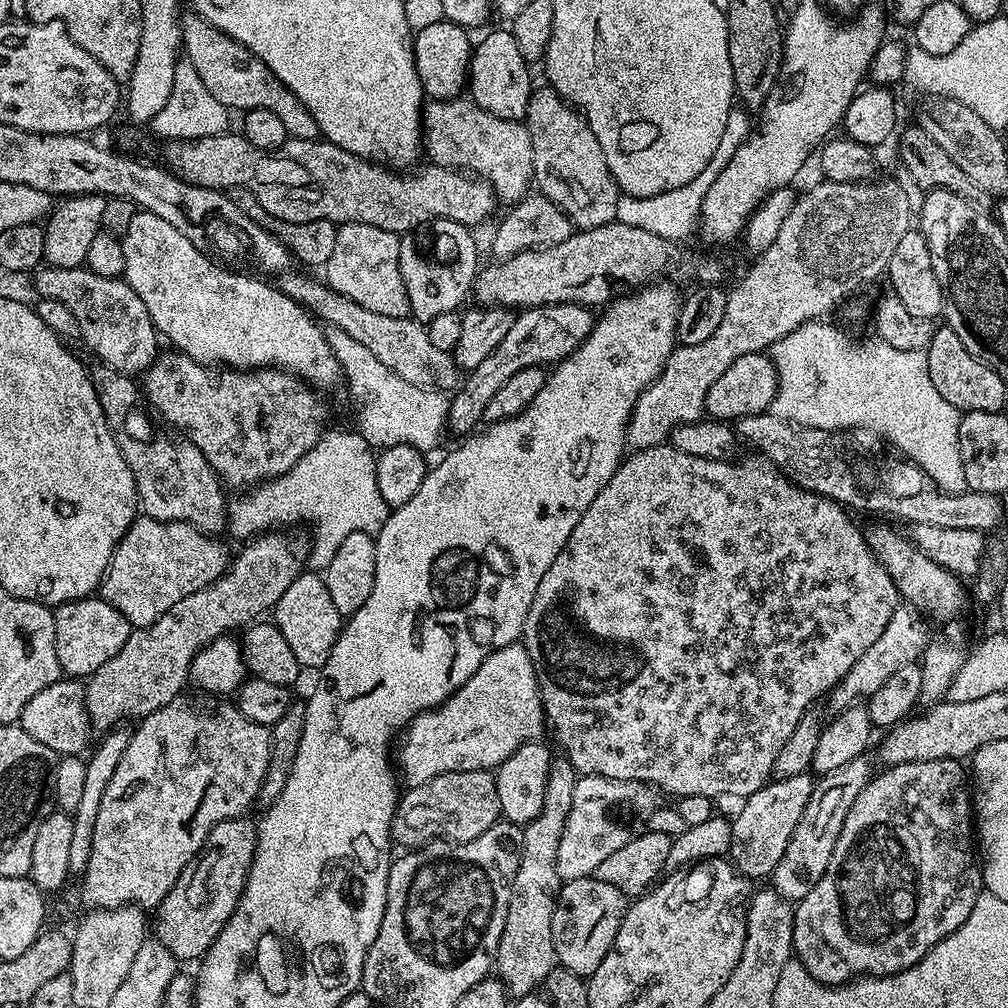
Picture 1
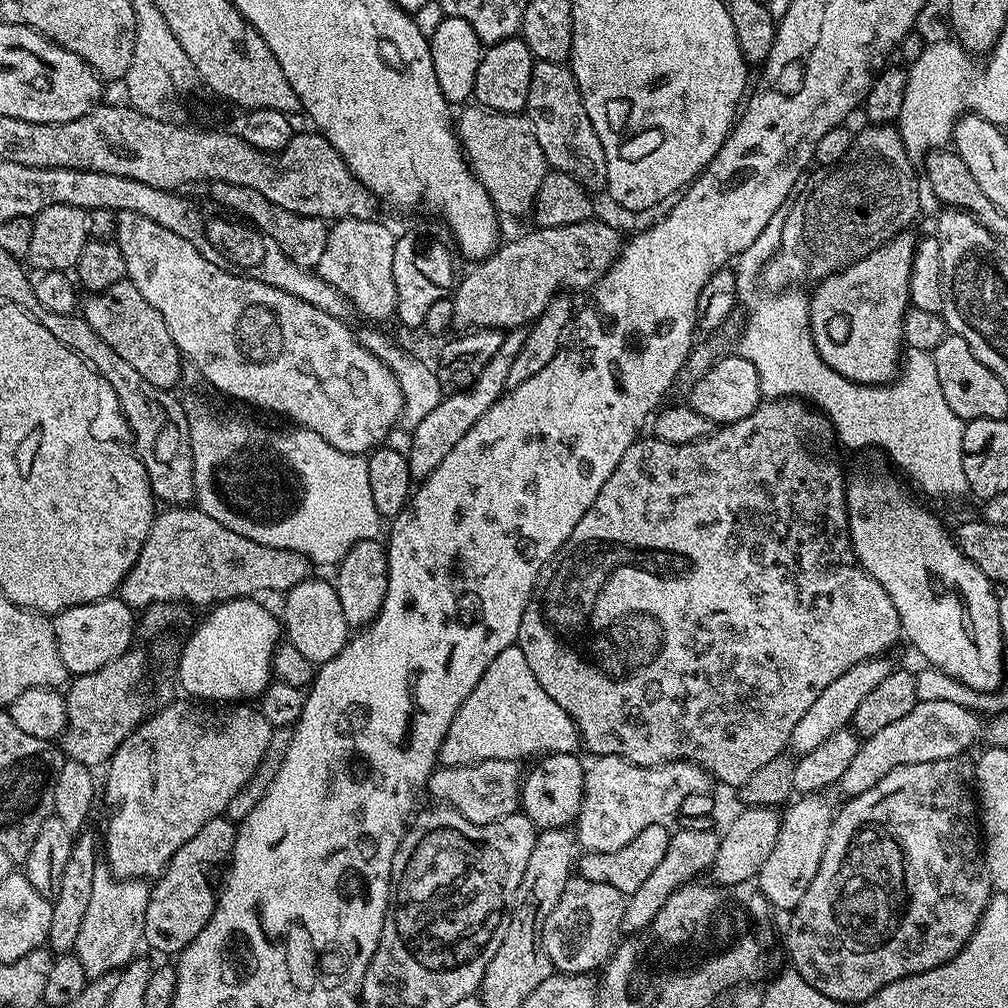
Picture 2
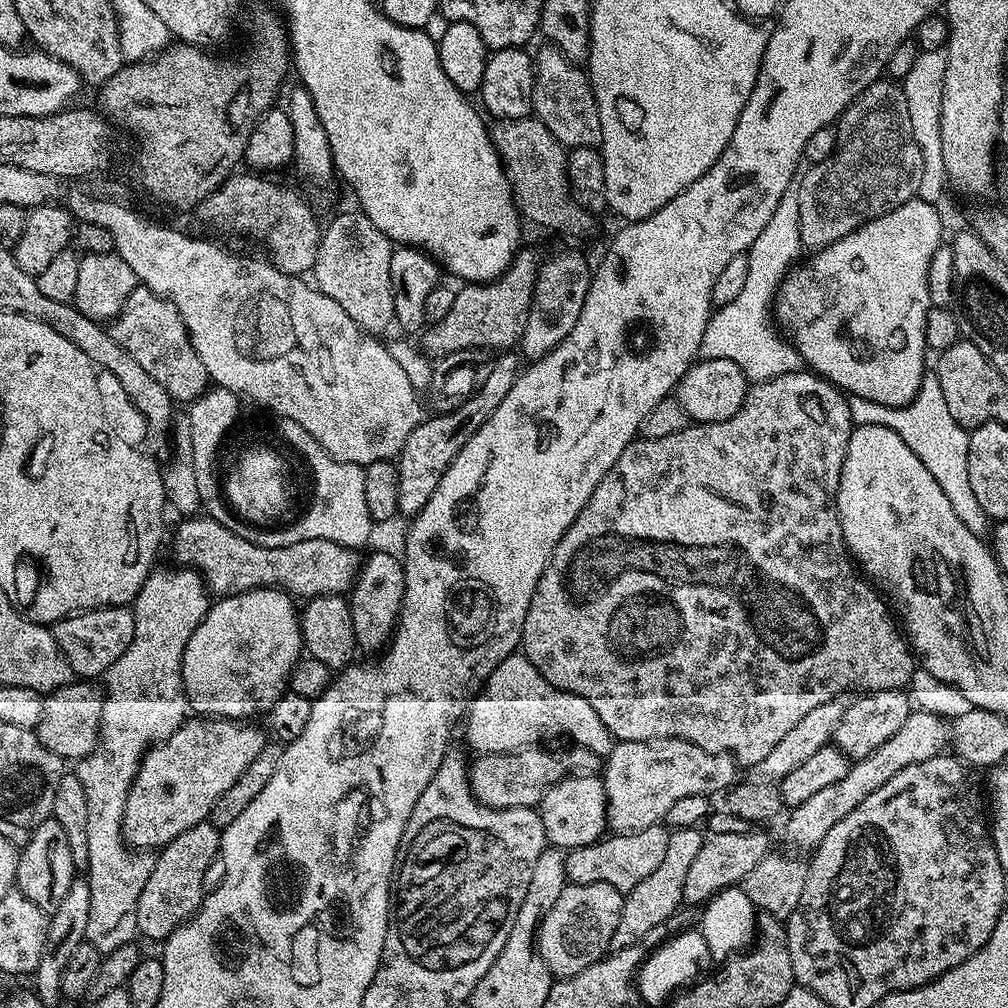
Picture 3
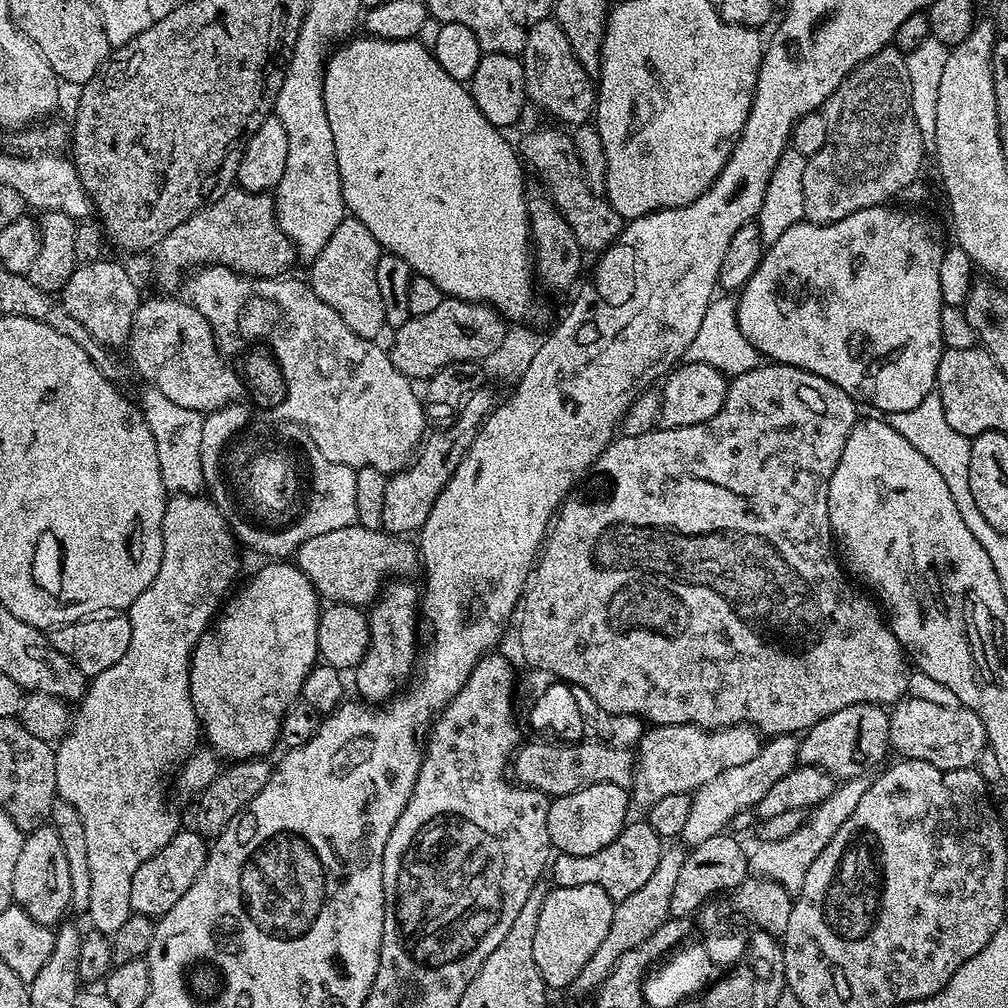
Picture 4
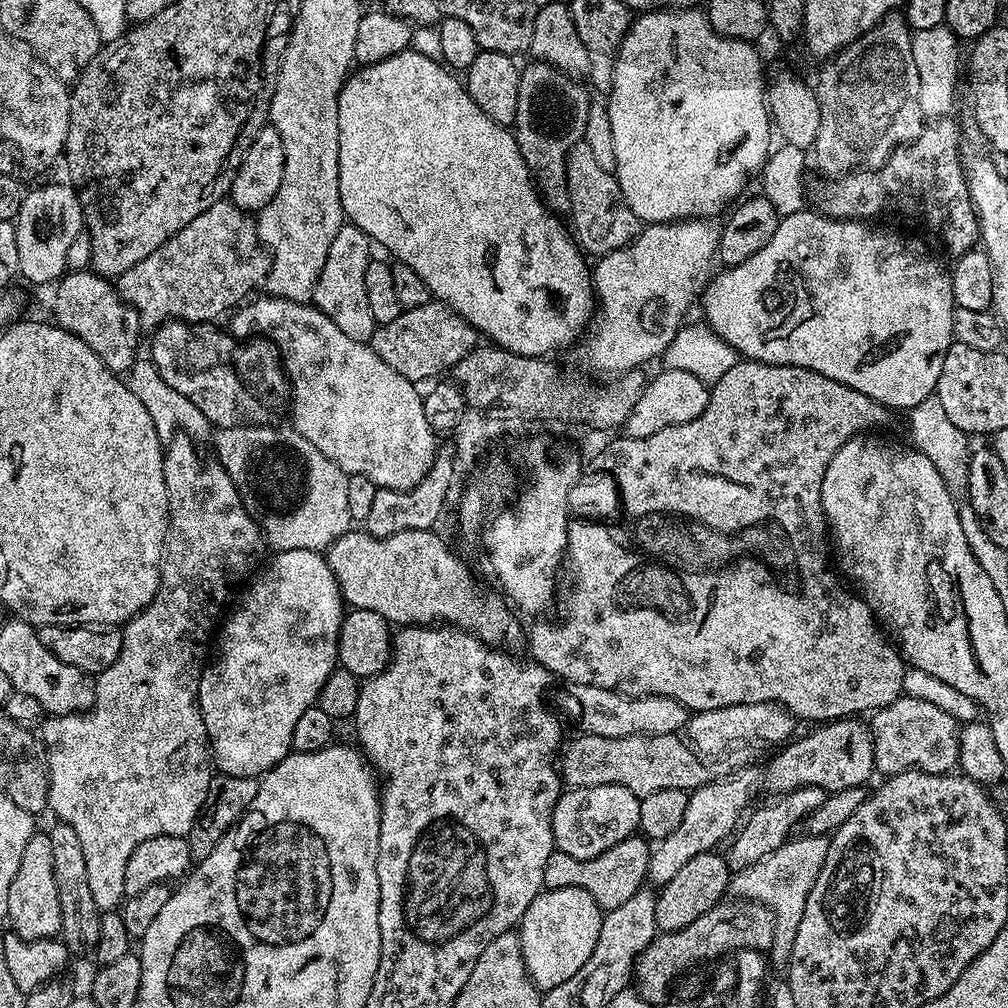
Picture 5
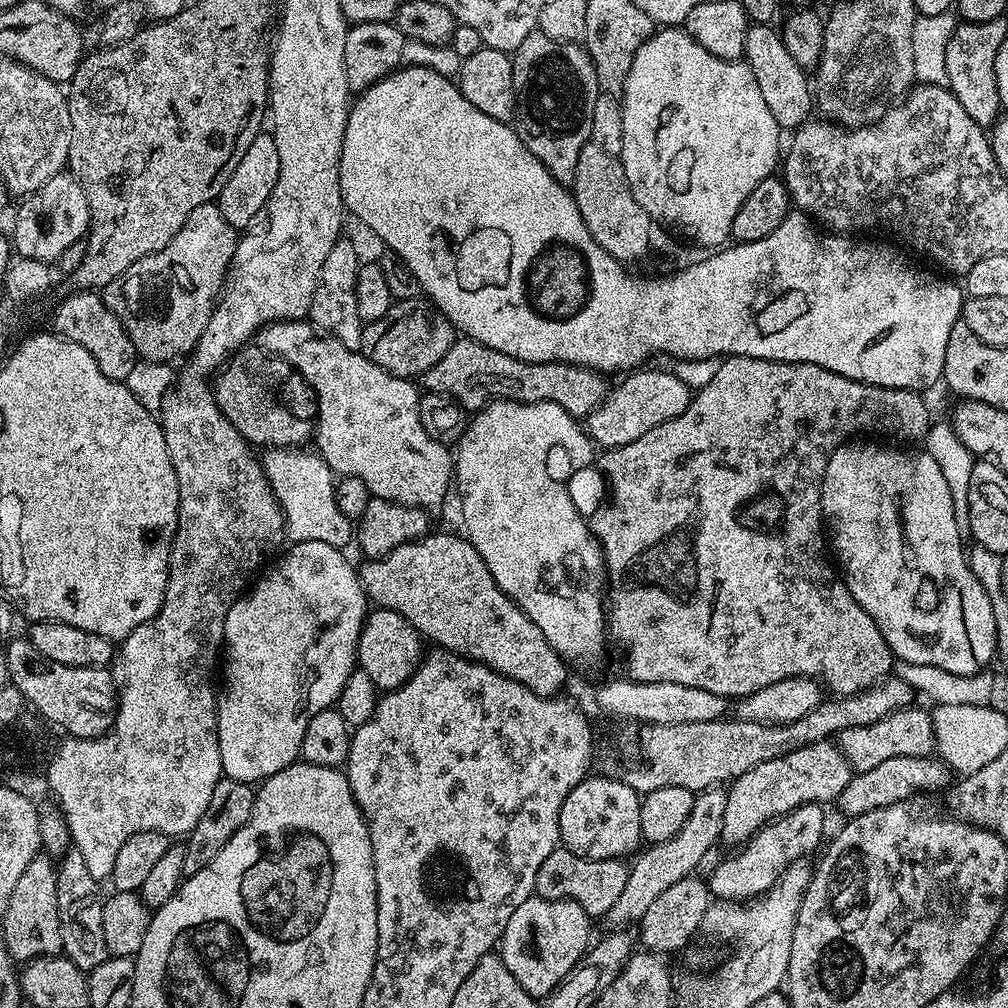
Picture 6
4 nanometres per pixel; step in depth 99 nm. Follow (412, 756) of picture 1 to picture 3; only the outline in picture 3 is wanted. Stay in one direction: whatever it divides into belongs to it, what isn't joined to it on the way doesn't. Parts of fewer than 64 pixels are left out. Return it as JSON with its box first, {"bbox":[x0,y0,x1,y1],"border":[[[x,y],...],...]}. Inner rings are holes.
{"bbox":[463,654,614,758],"border":[[[523,654],[507,656],[488,675],[484,687],[472,697],[463,724],[464,736],[476,754],[527,748],[535,745],[543,732],[565,732],[573,745],[590,750],[601,758],[610,754],[614,743],[610,730],[602,726],[594,706],[590,706],[586,698],[578,698],[578,694],[563,692],[546,682]]]}

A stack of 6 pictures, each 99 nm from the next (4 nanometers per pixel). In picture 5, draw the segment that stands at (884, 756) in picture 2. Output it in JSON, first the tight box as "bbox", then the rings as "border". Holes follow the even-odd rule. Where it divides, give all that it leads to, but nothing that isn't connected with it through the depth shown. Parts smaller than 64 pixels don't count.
{"bbox":[730,834,830,966],"border":[[[800,834],[749,868],[739,869],[731,877],[730,892],[733,897],[758,898],[776,919],[776,933],[772,939],[770,955],[773,962],[780,966],[788,963],[794,946],[794,934],[798,934],[798,922],[802,922],[802,910],[806,910],[806,898],[810,898],[810,890],[814,890],[814,882],[826,862],[829,850],[830,839],[827,835]]]}

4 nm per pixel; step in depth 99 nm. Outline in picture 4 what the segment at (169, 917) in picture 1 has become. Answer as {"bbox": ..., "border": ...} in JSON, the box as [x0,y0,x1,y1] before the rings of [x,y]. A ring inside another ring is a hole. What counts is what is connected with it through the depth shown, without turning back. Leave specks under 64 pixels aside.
{"bbox":[130,830,209,918],"border":[[[181,830],[174,838],[170,838],[170,842],[166,842],[166,846],[162,846],[162,850],[158,850],[158,854],[154,854],[154,858],[146,858],[146,862],[142,862],[142,866],[138,866],[134,873],[134,882],[130,882],[130,906],[133,913],[153,918],[165,916],[174,902],[178,902],[178,898],[182,898],[182,894],[194,886],[208,857],[209,847],[209,841],[199,832]]]}

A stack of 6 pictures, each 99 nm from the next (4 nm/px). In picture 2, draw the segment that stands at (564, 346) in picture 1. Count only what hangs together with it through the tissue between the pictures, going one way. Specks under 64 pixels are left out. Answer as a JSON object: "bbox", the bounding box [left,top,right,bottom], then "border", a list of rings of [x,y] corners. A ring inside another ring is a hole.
{"bbox":[406,330,524,482],"border":[[[520,330],[509,331],[498,354],[490,358],[490,363],[482,369],[482,374],[478,374],[475,382],[461,392],[447,393],[440,399],[438,406],[434,406],[434,410],[430,410],[430,414],[426,414],[426,418],[422,418],[422,422],[411,429],[412,445],[406,448],[406,455],[413,481],[423,482],[440,465],[442,458],[446,458],[454,446],[458,446],[462,434],[466,434],[466,430],[470,430],[470,426],[474,426],[474,422],[478,422],[478,418],[482,418],[482,414],[486,414],[486,410],[490,410],[490,406],[494,406],[494,402],[504,395],[506,377],[510,374],[514,358],[518,358],[518,350],[522,350],[524,335]]]}

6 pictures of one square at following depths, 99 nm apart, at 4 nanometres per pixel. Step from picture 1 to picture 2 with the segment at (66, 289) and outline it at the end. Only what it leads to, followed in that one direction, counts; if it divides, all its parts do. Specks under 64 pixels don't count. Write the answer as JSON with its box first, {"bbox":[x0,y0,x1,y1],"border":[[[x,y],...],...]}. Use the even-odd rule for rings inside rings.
{"bbox":[82,278,182,389],"border":[[[125,278],[114,286],[110,286],[101,292],[93,292],[85,295],[82,300],[82,315],[86,322],[110,346],[125,362],[130,362],[146,382],[155,388],[175,389],[175,384],[180,380],[180,364],[182,357],[178,346],[170,338],[166,330],[166,322],[162,322],[162,314],[138,294],[138,286]]]}

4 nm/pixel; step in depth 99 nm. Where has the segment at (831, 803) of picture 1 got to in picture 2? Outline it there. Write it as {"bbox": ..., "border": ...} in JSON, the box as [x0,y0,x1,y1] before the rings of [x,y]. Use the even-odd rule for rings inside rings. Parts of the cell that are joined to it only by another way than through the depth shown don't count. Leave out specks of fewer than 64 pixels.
{"bbox":[758,792,834,910],"border":[[[810,792],[793,799],[783,809],[778,842],[770,850],[758,877],[760,893],[767,898],[773,909],[791,910],[806,898],[818,866],[822,866],[822,854],[826,854],[826,842],[830,838],[830,826],[834,815],[834,804],[827,800],[824,792]]]}

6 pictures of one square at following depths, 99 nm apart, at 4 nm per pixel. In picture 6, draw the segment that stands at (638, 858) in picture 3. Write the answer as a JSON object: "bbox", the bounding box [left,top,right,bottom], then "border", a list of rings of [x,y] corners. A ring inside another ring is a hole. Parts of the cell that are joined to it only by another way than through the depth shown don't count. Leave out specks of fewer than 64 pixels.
{"bbox":[535,846,629,918],"border":[[[558,846],[550,854],[550,858],[546,858],[542,866],[538,866],[535,895],[547,900],[573,900],[589,918],[602,918],[607,915],[610,906],[618,902],[619,895],[626,887],[628,870],[629,865],[623,859],[591,860]]]}

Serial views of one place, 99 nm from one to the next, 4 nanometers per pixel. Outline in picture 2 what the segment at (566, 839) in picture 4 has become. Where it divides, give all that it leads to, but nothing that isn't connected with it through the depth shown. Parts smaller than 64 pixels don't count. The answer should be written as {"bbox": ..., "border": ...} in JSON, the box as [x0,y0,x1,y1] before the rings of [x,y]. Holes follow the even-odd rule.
{"bbox":[520,752,585,829],"border":[[[570,752],[544,754],[535,761],[532,769],[527,769],[522,780],[520,803],[523,815],[537,829],[566,828],[580,815],[580,803],[584,797],[585,765],[580,765],[579,755]]]}

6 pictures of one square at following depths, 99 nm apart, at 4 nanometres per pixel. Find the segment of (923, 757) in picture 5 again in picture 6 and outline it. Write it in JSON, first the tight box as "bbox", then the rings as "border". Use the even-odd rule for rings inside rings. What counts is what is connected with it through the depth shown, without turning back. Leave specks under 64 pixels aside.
{"bbox":[838,706,936,773],"border":[[[919,706],[903,708],[870,726],[854,726],[854,730],[842,730],[838,737],[838,747],[840,753],[848,759],[853,773],[871,770],[890,758],[905,758],[906,755],[931,757],[936,747],[932,717]]]}

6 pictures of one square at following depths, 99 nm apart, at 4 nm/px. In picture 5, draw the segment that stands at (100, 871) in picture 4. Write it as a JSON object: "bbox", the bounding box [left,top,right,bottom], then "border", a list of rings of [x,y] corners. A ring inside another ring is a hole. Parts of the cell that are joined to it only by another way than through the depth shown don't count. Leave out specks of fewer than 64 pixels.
{"bbox":[38,434,262,913],"border":[[[177,434],[172,437],[164,450],[164,477],[168,495],[168,537],[164,539],[164,559],[160,562],[160,585],[156,597],[132,620],[123,625],[122,654],[114,658],[114,666],[110,666],[95,677],[96,697],[91,709],[87,712],[71,712],[69,716],[45,715],[38,729],[38,739],[44,743],[44,748],[48,752],[48,808],[56,815],[55,819],[59,823],[74,826],[74,830],[78,833],[78,838],[82,841],[82,854],[86,854],[86,875],[90,881],[90,894],[94,894],[94,902],[99,906],[101,913],[119,909],[125,899],[126,862],[130,862],[130,854],[134,846],[146,842],[146,838],[187,837],[189,830],[192,829],[192,823],[198,818],[200,808],[206,802],[208,787],[214,775],[214,761],[206,734],[206,722],[202,722],[200,703],[196,701],[200,673],[204,671],[206,661],[209,659],[208,643],[212,640],[212,631],[215,628],[217,631],[218,621],[225,611],[224,603],[227,602],[232,587],[239,580],[247,581],[253,575],[257,567],[256,555],[260,552],[260,544],[262,548],[259,523],[254,519],[245,497],[236,488],[230,473],[218,462],[203,464],[199,454],[196,453],[195,446],[191,443],[195,444],[187,435]]]}

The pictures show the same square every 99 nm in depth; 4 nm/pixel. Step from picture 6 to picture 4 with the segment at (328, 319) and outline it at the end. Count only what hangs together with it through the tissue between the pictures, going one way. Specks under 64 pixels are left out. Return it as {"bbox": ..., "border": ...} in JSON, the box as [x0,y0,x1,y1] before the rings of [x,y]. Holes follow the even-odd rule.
{"bbox":[310,218,386,340],"border":[[[345,218],[310,264],[314,294],[318,294],[318,298],[322,298],[322,302],[326,302],[326,306],[330,306],[330,310],[354,330],[354,334],[367,340],[376,340],[379,332],[386,328],[382,293],[378,290],[378,258],[381,254],[381,246],[374,234],[370,234],[360,220]]]}

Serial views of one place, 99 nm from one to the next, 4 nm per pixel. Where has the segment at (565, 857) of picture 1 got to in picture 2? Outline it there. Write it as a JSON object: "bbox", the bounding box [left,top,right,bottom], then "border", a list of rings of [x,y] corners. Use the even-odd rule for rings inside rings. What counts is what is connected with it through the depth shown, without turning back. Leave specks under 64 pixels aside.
{"bbox":[574,756,714,852],"border":[[[598,756],[587,765],[584,774],[584,797],[580,803],[580,815],[574,821],[574,831],[579,847],[584,852],[609,852],[626,846],[646,826],[663,824],[669,818],[675,817],[680,811],[682,801],[690,798],[690,794],[712,792],[714,781],[703,768],[690,760],[671,760],[669,764],[655,764],[647,768],[641,764],[630,762],[621,756]]]}

